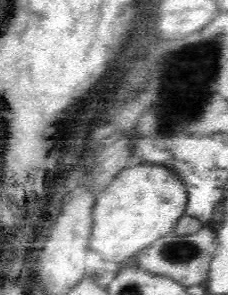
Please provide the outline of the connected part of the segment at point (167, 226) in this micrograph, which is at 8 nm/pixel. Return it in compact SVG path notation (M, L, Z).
M140 164L122 170L104 192L98 192L94 202L94 224L88 248L100 252L102 260L116 270L118 264L132 260L156 240L170 236L174 226L186 214L188 192L186 184L162 164Z

